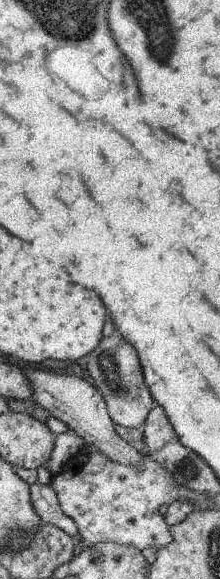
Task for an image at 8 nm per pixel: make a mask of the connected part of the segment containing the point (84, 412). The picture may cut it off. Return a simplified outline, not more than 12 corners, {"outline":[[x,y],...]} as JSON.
{"outline":[[26,365],[34,395],[120,465],[142,455],[116,435],[96,387]]}

